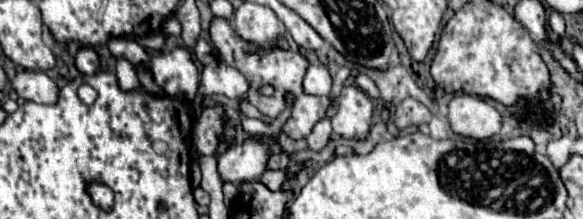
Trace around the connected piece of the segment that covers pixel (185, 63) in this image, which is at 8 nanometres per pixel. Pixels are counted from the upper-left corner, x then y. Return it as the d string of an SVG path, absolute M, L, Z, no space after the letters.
M177 47L167 55L149 57L153 79L171 97L187 95L193 101L199 83L199 71L187 47Z

